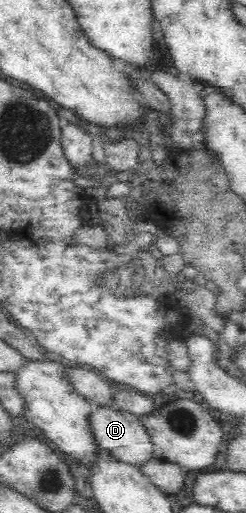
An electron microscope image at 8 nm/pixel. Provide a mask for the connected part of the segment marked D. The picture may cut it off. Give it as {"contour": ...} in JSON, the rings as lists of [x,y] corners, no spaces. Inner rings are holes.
{"contour":[[[100,404],[96,411],[91,411],[87,415],[87,427],[89,427],[91,437],[93,437],[98,450],[107,451],[114,458],[123,462],[140,467],[145,461],[148,461],[148,458],[156,454],[151,437],[139,420],[139,416],[129,411]]]}

